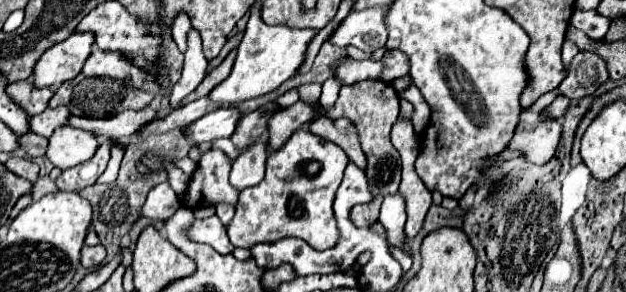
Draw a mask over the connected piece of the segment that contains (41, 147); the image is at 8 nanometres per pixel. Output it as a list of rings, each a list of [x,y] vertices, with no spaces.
[[[33,131],[25,133],[19,137],[19,147],[27,153],[27,157],[35,159],[35,157],[43,157],[45,149],[47,149],[47,139],[35,135]]]

